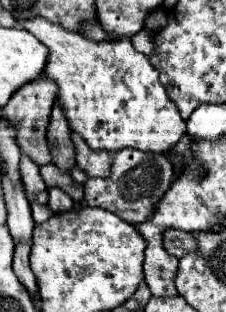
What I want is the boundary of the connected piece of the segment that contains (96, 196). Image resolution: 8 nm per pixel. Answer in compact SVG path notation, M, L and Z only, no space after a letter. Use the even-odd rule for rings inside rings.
M119 150L111 164L109 178L89 178L85 182L85 200L89 206L105 208L117 214L121 220L137 226L149 220L173 184L173 164L165 154L141 152L141 150Z

